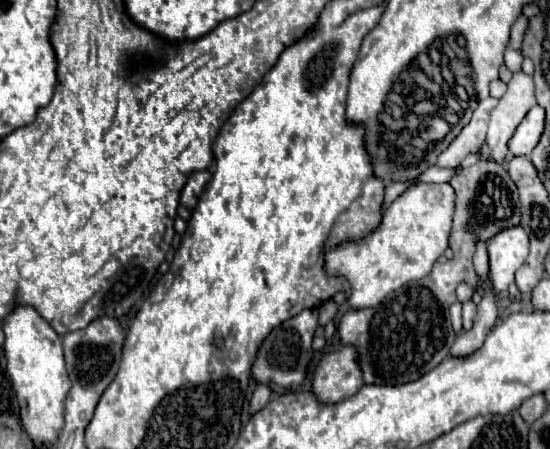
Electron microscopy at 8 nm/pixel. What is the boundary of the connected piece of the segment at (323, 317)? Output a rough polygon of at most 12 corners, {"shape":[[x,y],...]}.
{"shape":[[332,299],[318,310],[319,325],[333,320],[338,307]]}

